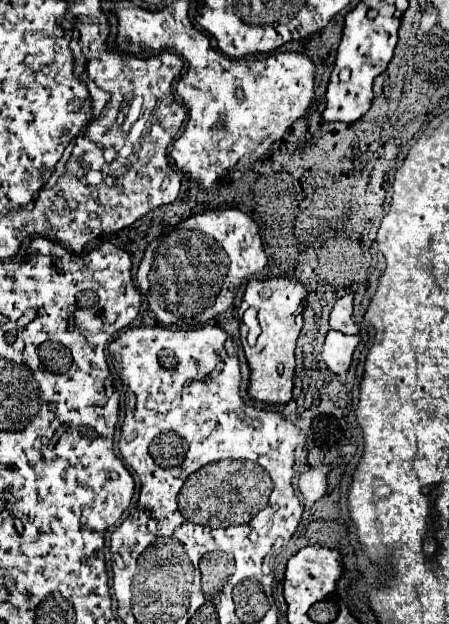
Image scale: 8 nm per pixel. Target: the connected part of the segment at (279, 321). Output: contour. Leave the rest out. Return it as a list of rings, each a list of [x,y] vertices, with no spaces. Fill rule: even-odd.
[[[265,279],[265,281],[249,281],[241,309],[257,309],[257,319],[261,325],[261,335],[255,345],[249,345],[246,340],[248,327],[240,324],[240,339],[245,357],[251,369],[251,379],[247,393],[251,399],[269,405],[285,405],[291,401],[293,391],[293,375],[295,375],[295,341],[299,337],[303,319],[301,307],[307,297],[307,291],[301,283],[293,279]]]

